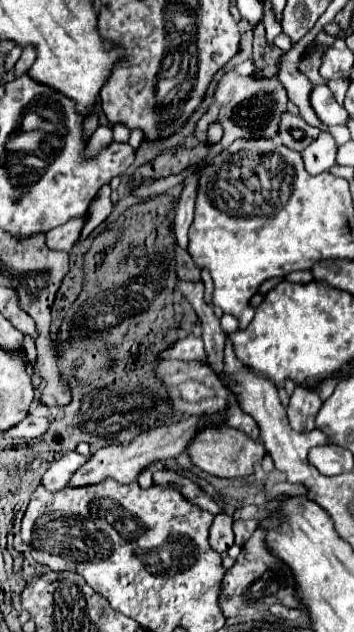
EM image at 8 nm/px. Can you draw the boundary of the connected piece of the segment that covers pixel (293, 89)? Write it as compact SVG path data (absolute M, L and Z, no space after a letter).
M297 42L297 44L285 54L285 58L283 58L283 62L281 62L281 68L279 68L279 72L277 72L277 78L279 78L281 84L285 86L285 90L287 90L287 94L289 94L289 100L299 108L301 118L303 118L307 124L311 124L311 126L327 132L329 128L327 128L325 124L321 126L321 122L317 120L317 114L313 112L313 108L311 108L311 104L309 104L309 92L313 90L313 84L311 84L309 78L305 78L305 74L301 74L299 68L297 68L303 50L305 50L305 46L303 46L301 42Z

